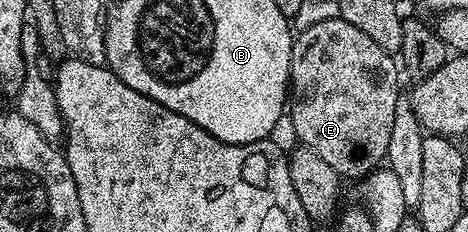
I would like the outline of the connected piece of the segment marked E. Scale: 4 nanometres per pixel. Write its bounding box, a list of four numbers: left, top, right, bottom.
[289,18,401,181]

